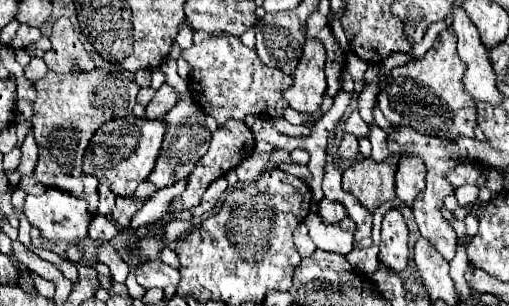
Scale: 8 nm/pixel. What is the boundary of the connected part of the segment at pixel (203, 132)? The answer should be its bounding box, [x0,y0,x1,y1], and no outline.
[148,98,212,188]

